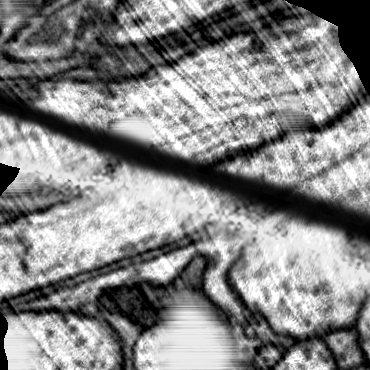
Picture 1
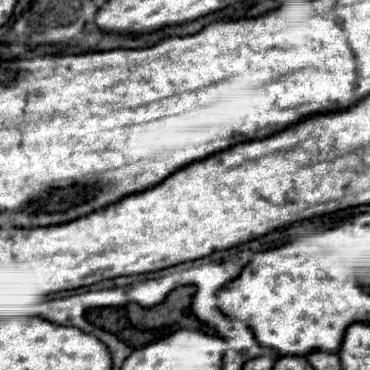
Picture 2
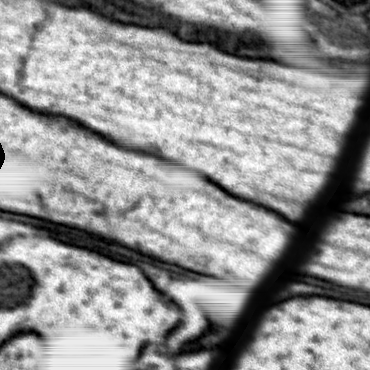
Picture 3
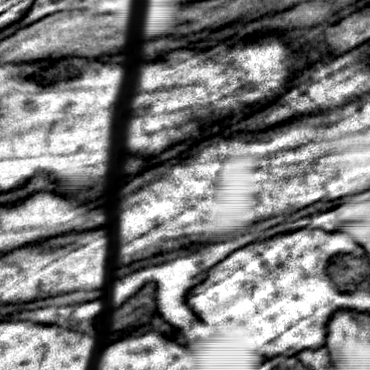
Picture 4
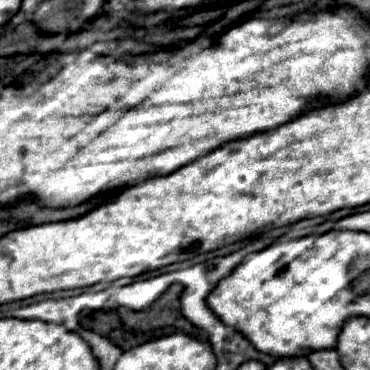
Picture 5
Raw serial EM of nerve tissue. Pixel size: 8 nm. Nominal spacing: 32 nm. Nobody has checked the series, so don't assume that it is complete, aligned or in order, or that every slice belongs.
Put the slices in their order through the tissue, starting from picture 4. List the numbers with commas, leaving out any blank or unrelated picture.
4, 5, 1, 3, 2

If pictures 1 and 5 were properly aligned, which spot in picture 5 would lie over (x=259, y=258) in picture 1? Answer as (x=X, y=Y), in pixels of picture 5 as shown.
(x=237, y=289)

